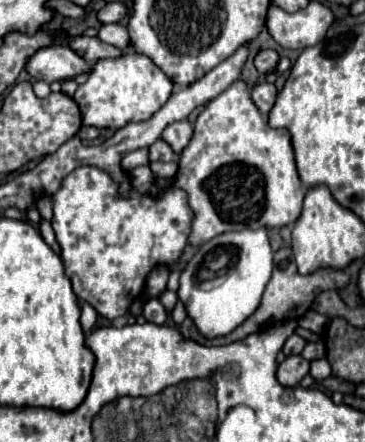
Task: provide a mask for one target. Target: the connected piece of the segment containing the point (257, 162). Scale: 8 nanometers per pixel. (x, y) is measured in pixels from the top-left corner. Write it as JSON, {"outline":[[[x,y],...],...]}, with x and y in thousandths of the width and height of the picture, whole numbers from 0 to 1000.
{"outline":[[[644,183],[605,215],[578,224],[534,274],[534,301],[523,324],[501,337],[490,355],[490,382],[474,400],[474,423],[501,428],[518,446],[518,468],[529,477],[518,554],[551,559],[573,541],[616,523],[666,518],[770,518],[808,509],[825,491],[836,423],[814,396],[797,310],[781,292],[748,292],[732,283],[710,247],[682,219],[682,197],[666,183]]]}

